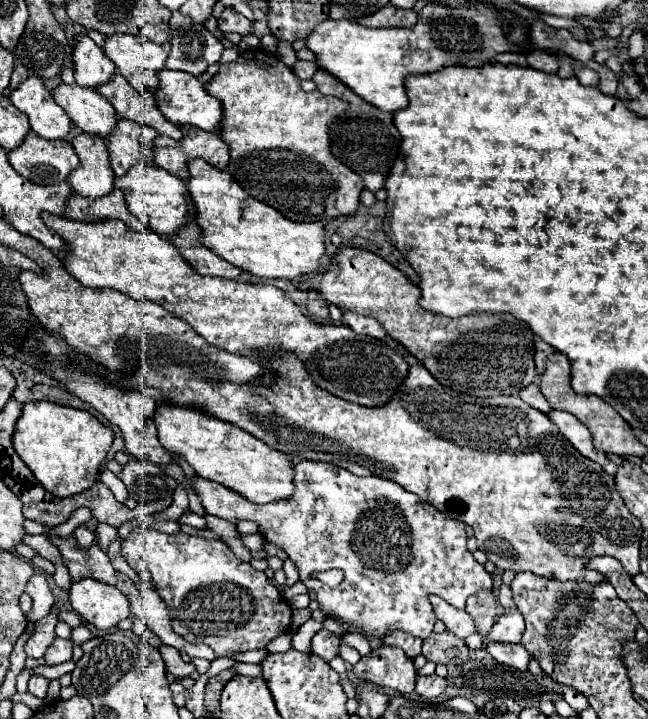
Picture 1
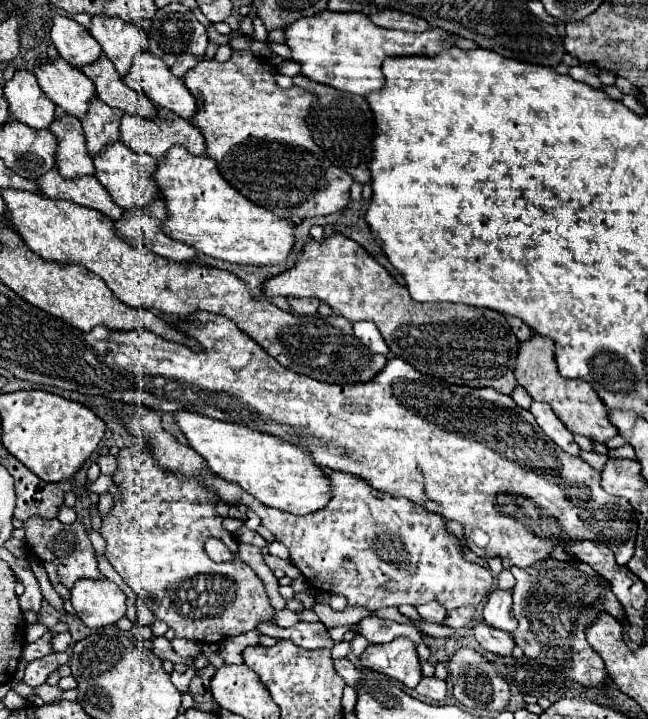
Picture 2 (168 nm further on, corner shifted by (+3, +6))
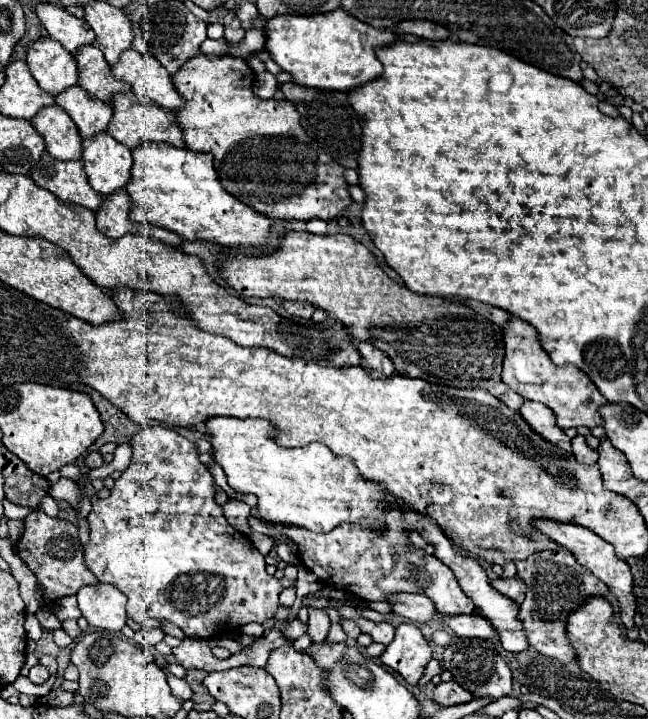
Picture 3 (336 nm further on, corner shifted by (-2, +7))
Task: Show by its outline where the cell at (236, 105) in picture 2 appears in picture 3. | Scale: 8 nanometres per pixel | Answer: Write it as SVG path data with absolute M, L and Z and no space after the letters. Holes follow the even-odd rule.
M200 53L198 57L186 61L186 65L182 65L172 79L180 95L186 99L184 109L178 111L178 123L184 129L188 149L214 155L214 169L220 181L236 199L270 219L282 221L330 221L352 203L348 183L344 179L346 169L326 153L320 153L318 145L314 145L300 125L300 113L292 101L260 99L254 95L254 73L244 59L232 55L218 57Z

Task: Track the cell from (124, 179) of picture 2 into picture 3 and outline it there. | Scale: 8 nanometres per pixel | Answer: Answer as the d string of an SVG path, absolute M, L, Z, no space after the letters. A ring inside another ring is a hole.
M108 133L82 141L84 171L100 195L112 195L130 183L132 153Z

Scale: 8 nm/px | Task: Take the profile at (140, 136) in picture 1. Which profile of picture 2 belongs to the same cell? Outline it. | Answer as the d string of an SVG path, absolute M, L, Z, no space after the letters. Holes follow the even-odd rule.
M93 98L89 102L89 110L79 120L85 130L85 140L87 140L85 146L87 146L87 152L91 158L95 158L103 146L119 140L117 134L119 134L121 118L123 118L121 110L109 108L97 98Z

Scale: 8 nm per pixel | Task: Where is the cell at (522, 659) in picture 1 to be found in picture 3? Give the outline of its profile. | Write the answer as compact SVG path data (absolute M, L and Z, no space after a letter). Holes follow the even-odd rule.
M478 613L454 615L454 617L446 619L446 627L450 631L454 631L458 637L468 637L468 639L478 637L478 639L494 641L498 637L498 631L492 627L492 623Z

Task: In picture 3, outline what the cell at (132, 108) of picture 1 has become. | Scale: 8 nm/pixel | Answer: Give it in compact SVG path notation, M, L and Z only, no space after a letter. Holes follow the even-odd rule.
M86 45L74 57L80 71L80 87L84 87L88 93L98 97L100 101L112 103L110 99L116 93L120 91L128 93L132 89L130 85L126 85L124 81L118 81L112 75L108 61L104 59L104 53L98 47Z

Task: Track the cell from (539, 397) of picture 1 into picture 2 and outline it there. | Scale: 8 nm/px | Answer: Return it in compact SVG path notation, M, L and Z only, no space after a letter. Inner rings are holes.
M515 386L515 390L511 392L511 398L513 398L513 402L517 402L517 406L521 406L521 408L529 408L531 406L531 396L521 388L521 386Z

